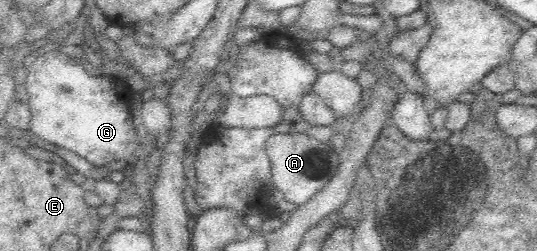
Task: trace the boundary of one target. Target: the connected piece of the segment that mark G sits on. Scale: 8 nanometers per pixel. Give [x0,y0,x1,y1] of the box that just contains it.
[24,48,141,168]

